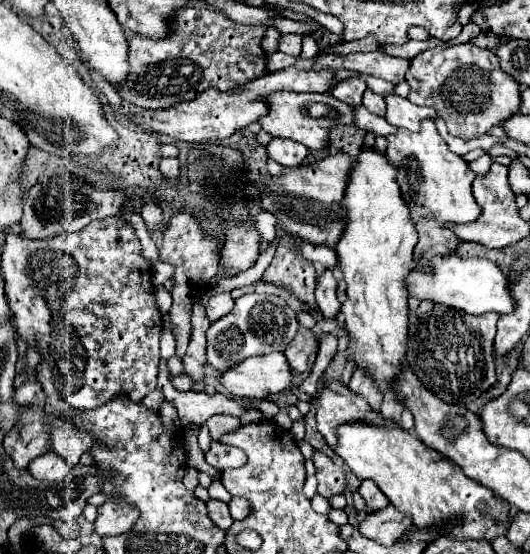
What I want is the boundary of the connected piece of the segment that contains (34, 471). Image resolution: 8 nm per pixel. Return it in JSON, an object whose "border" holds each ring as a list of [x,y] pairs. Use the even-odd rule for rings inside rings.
{"border":[[[53,451],[41,455],[39,459],[33,459],[33,463],[29,465],[29,473],[37,481],[47,481],[47,483],[59,483],[67,479],[69,471],[71,471],[71,465]]]}

